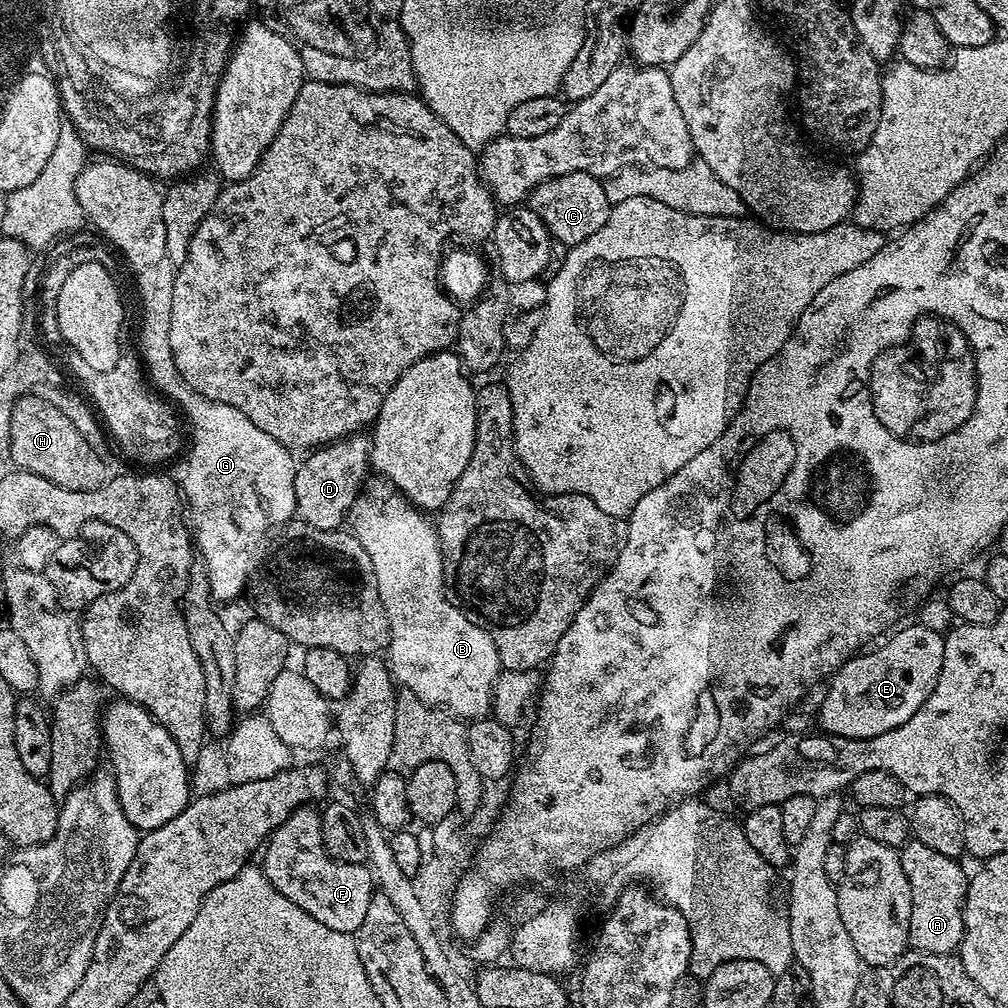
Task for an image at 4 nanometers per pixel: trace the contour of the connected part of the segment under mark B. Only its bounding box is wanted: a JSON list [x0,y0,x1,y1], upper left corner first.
[350,483,502,722]

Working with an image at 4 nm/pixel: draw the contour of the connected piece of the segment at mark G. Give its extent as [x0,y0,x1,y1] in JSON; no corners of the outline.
[138,321,298,601]

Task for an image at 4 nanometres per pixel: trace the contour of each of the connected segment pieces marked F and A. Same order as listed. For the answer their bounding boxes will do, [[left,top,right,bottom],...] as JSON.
[[262,806,376,935],[899,838,969,954]]

